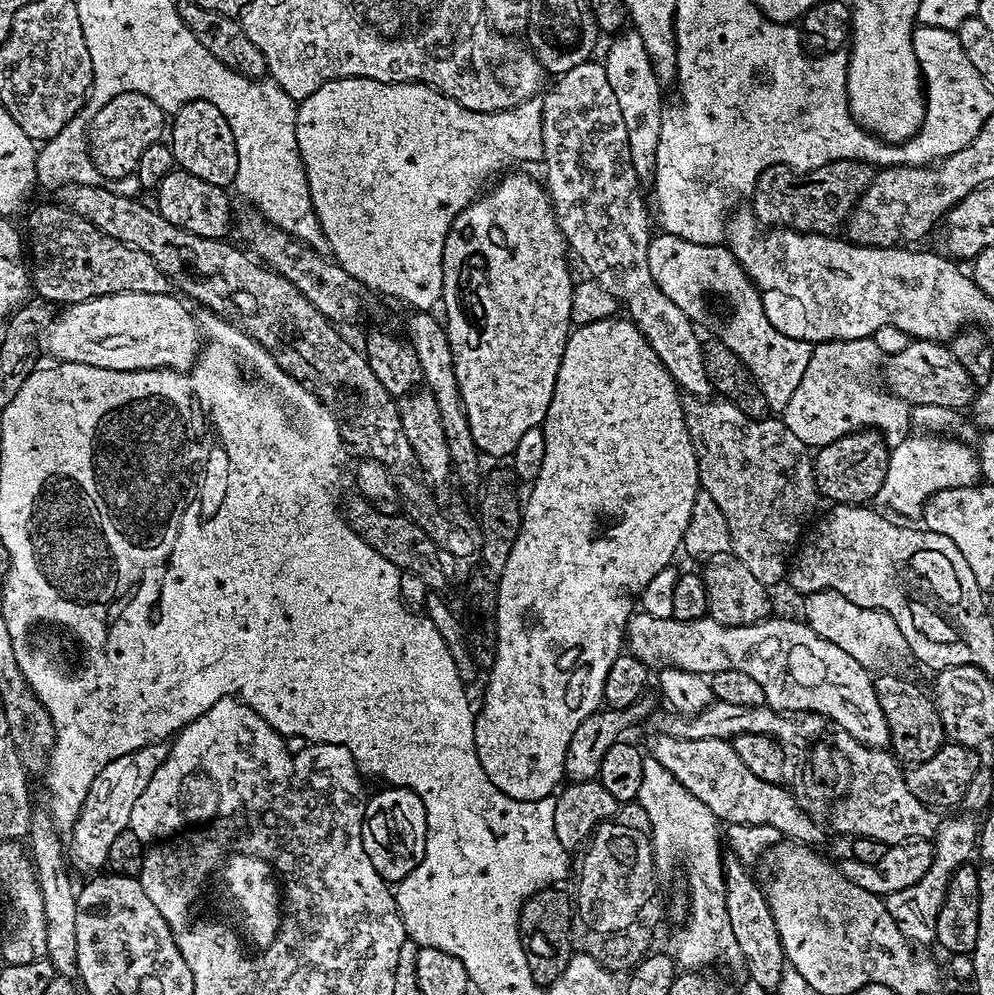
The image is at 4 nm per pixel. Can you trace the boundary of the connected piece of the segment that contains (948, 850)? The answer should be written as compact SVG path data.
M956 816L952 821L941 823L934 837L932 865L926 874L914 886L906 886L906 890L894 890L894 894L883 897L886 910L890 910L890 918L902 930L902 934L913 945L928 946L936 938L938 910L942 910L942 902L946 898L946 890L954 870L958 866L969 863L978 852L978 820L972 816Z

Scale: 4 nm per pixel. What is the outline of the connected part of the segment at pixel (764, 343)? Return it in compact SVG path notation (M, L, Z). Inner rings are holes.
M665 231L659 235L649 239L648 261L650 274L662 294L666 294L687 316L693 318L699 317L699 312L703 310L707 292L721 296L728 303L728 321L722 332L726 346L730 346L730 350L742 358L758 386L762 386L762 394L766 394L769 409L776 414L783 413L810 363L813 345L782 334L782 330L775 328L770 318L766 318L764 297L760 289L752 283L744 267L723 243L699 244Z

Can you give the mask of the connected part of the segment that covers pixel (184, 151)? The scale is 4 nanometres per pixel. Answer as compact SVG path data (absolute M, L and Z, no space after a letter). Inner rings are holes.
M205 100L186 102L170 120L172 140L170 147L175 163L194 178L202 178L202 182L210 182L214 186L228 190L236 183L238 174L238 150L234 146L234 130L230 130L230 122L222 118L222 110Z

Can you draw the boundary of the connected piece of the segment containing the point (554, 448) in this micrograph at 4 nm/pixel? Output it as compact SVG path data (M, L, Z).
M627 318L590 322L569 331L566 350L562 354L562 366L558 366L558 382L554 382L554 394L542 427L546 438L546 458L542 458L542 470L538 470L538 478L531 481L528 500L526 496L522 504L520 529L514 550L510 550L510 558L506 558L506 566L498 578L497 604L494 609L496 655L487 673L489 676L488 685L484 688L484 701L478 704L474 716L478 762L482 762L486 778L490 778L490 782L494 782L502 794L515 800L541 800L552 796L561 787L565 779L564 763L570 738L582 721L604 704L606 674L614 658L621 655L628 617L632 615L646 582L650 582L658 570L669 567L676 551L681 551L683 535L686 534L697 489L700 488L698 462L690 434L686 430L681 393L670 373L664 369L658 354L654 354L654 350L645 345L644 335Z

